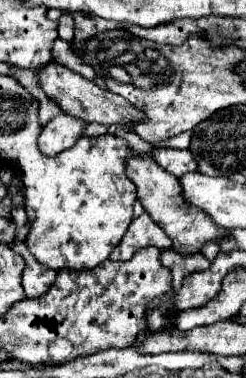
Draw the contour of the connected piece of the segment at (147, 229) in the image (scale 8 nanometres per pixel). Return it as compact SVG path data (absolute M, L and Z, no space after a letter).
M141 214L137 220L131 222L127 234L119 242L119 246L111 252L109 260L131 260L131 256L141 250L143 246L155 246L159 250L171 248L171 238L163 232L159 224L155 224L147 214Z

